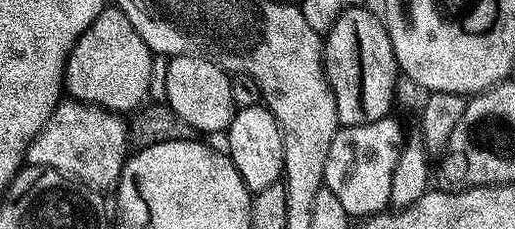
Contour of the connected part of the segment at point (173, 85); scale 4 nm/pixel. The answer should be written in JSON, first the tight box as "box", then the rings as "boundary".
{"box":[167,56,235,133],"boundary":[[[172,56],[167,66],[167,98],[171,111],[190,126],[195,133],[225,133],[235,114],[232,102],[231,73],[223,70],[207,56]]]}

